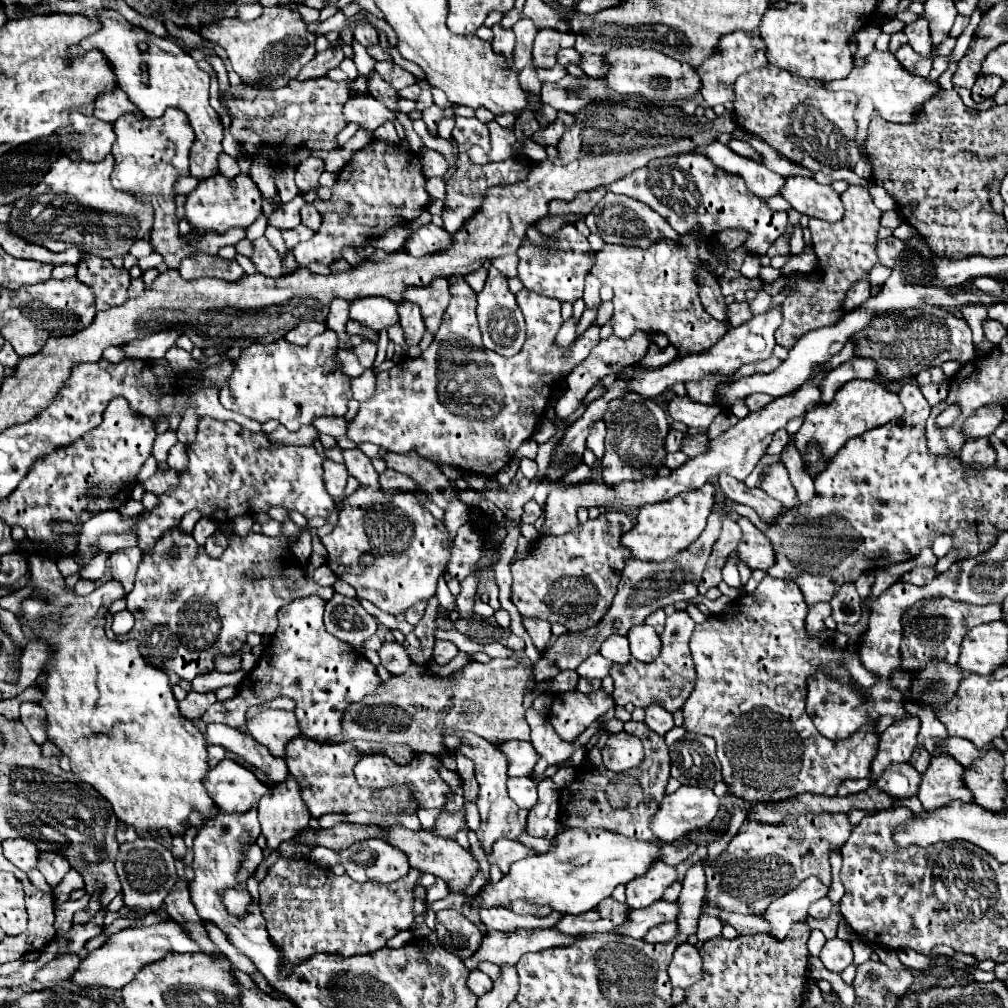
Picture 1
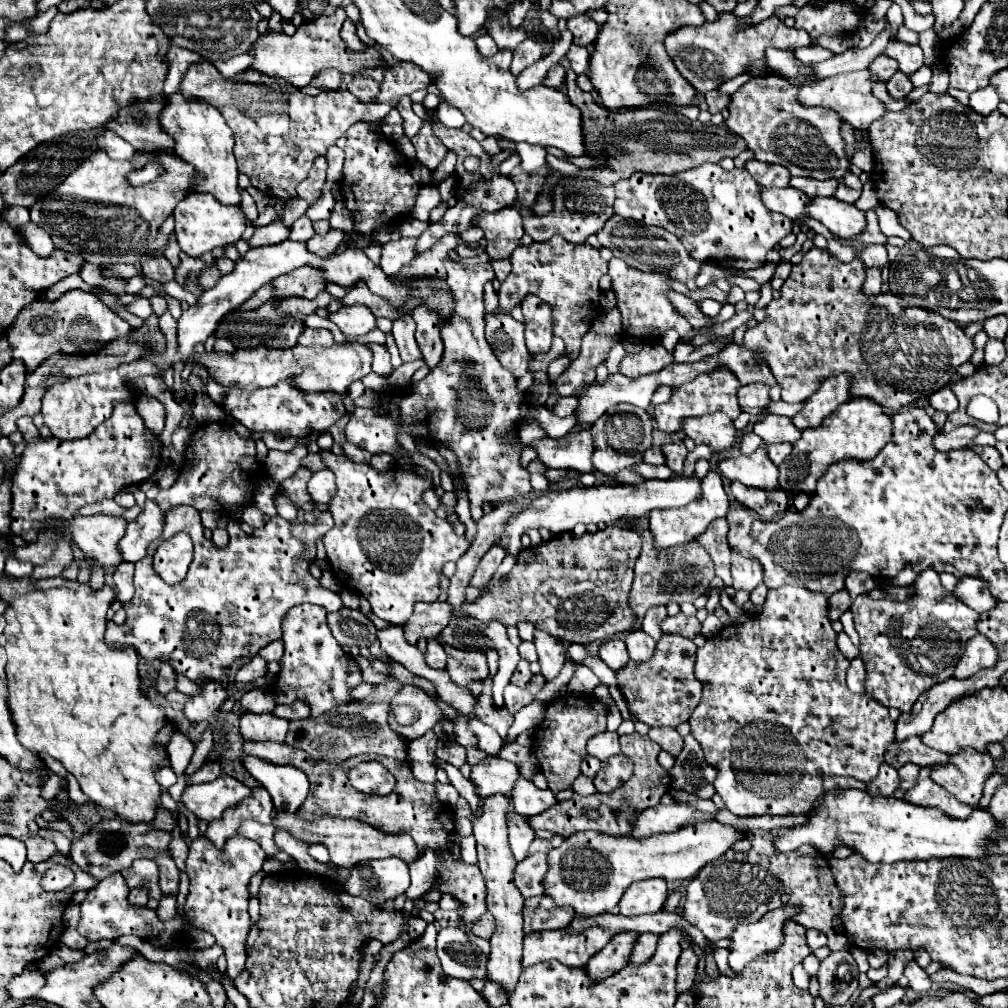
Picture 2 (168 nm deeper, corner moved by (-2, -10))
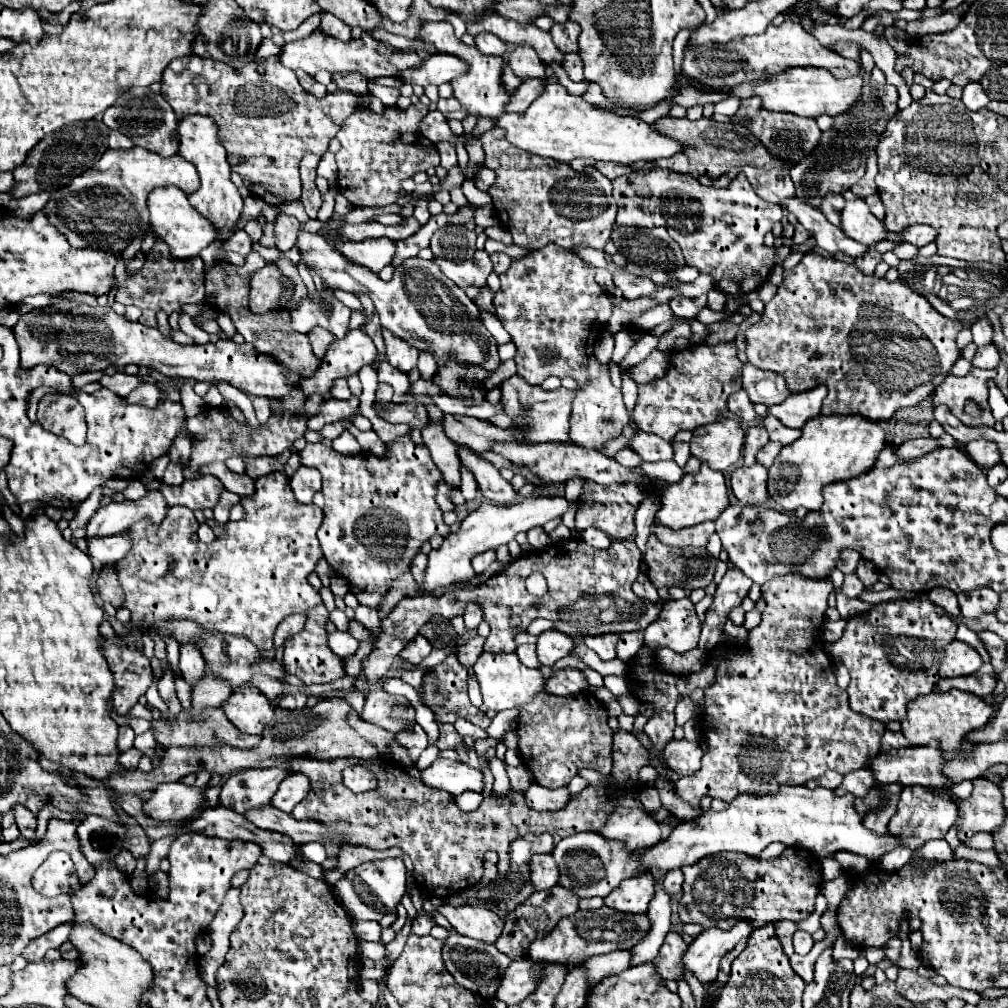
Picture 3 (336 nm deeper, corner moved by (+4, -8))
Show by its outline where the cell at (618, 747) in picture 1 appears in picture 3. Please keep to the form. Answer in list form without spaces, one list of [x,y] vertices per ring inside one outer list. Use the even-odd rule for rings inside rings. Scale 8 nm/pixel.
[[[484,652],[474,664],[474,674],[488,708],[520,708],[520,724],[516,730],[520,758],[540,786],[550,790],[562,788],[580,768],[592,768],[600,774],[612,772],[612,730],[606,724],[608,716],[604,706],[592,692],[574,696],[546,694],[542,674],[526,668],[516,653]]]

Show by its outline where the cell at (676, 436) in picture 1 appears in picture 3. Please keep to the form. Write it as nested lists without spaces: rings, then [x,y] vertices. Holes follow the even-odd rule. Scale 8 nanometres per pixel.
[[[624,448],[620,450],[616,456],[614,456],[622,466],[628,466],[628,468],[636,468],[642,464],[642,458],[638,458],[638,454],[632,450],[632,448]]]

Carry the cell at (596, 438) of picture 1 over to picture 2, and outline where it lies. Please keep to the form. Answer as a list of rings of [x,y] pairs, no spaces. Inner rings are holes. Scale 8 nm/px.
[[[564,434],[554,440],[544,436],[542,440],[534,440],[530,446],[536,448],[538,460],[548,468],[574,468],[580,472],[592,470],[592,434]]]

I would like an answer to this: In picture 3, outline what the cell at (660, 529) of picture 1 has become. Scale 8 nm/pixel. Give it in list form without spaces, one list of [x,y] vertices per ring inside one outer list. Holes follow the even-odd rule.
[[[706,464],[700,466],[698,476],[686,474],[680,482],[668,486],[662,494],[662,508],[656,514],[656,522],[670,528],[670,530],[682,530],[706,520],[716,520],[718,514],[728,506],[728,488],[722,472],[710,470]]]

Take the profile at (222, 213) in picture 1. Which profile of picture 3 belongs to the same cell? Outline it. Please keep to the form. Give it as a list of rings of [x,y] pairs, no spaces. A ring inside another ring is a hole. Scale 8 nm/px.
[[[178,186],[156,188],[148,198],[148,208],[152,230],[170,246],[174,258],[194,258],[200,254],[200,250],[204,250],[210,242],[218,238],[218,228],[214,226],[214,222],[210,222],[210,218],[194,210],[194,206],[188,202],[188,194]]]

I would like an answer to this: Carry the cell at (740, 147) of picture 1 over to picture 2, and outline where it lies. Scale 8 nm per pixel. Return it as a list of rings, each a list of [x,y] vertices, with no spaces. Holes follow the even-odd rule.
[[[750,160],[746,164],[746,170],[752,174],[752,178],[766,188],[778,186],[778,188],[788,188],[790,184],[790,172],[782,166],[774,166],[774,164],[764,164],[758,160]]]

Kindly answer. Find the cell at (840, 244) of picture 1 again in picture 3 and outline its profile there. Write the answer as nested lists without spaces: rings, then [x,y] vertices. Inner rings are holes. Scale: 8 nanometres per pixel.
[[[808,252],[804,254],[804,258],[800,260],[800,264],[792,270],[784,270],[784,280],[782,284],[778,286],[778,292],[774,294],[774,298],[764,306],[764,312],[760,316],[760,322],[752,324],[746,328],[744,336],[746,336],[746,356],[748,356],[748,362],[760,370],[770,370],[770,372],[776,372],[780,376],[784,376],[786,380],[786,388],[790,394],[798,394],[798,392],[804,392],[804,390],[810,390],[810,388],[816,388],[818,384],[826,384],[828,386],[828,398],[822,406],[822,414],[862,414],[870,420],[890,420],[892,414],[898,410],[898,408],[904,408],[904,406],[916,406],[920,404],[922,400],[926,400],[934,388],[938,384],[944,382],[944,378],[950,374],[950,368],[954,366],[956,358],[960,356],[960,348],[956,346],[956,336],[958,332],[962,330],[962,322],[958,320],[950,320],[950,318],[944,318],[942,314],[938,314],[924,296],[920,296],[918,292],[914,292],[912,288],[908,288],[904,282],[896,280],[896,282],[886,282],[878,276],[866,276],[862,274],[854,264],[848,264],[848,262],[838,262],[838,260],[832,260],[832,258],[824,258],[820,254],[814,254],[814,252]]]

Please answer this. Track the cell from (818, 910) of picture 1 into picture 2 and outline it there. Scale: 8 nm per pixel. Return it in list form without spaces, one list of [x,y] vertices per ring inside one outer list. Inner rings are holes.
[[[808,930],[808,932],[806,932],[806,944],[808,944],[810,950],[814,952],[816,948],[826,946],[826,936],[824,936],[822,932],[818,932],[818,930]]]

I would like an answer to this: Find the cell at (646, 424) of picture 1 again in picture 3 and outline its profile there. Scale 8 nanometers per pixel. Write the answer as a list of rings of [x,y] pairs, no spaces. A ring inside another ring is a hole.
[[[556,244],[544,246],[540,250],[532,250],[524,258],[514,258],[512,266],[504,274],[500,274],[502,288],[494,296],[494,308],[498,320],[508,330],[512,342],[518,348],[518,354],[514,358],[518,364],[518,376],[522,376],[532,386],[540,386],[550,376],[574,378],[580,386],[580,394],[578,398],[574,398],[574,406],[572,406],[570,440],[580,448],[602,450],[610,440],[622,434],[624,426],[628,426],[632,418],[622,402],[622,392],[610,382],[608,366],[600,364],[594,358],[596,334],[602,330],[602,326],[608,322],[612,314],[612,304],[608,300],[608,294],[604,288],[596,284],[594,272],[596,268],[590,262],[582,260],[574,250]]]

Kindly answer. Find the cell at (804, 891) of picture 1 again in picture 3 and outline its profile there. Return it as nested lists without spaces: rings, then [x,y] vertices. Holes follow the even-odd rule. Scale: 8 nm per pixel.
[[[740,920],[732,930],[704,930],[700,936],[696,936],[696,940],[690,944],[690,950],[686,952],[686,970],[692,970],[700,982],[714,982],[722,956],[734,950],[738,942],[748,940],[752,930],[754,926],[748,920]]]

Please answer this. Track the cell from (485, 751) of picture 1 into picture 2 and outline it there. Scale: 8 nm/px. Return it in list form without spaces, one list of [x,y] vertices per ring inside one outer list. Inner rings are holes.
[[[494,794],[486,798],[484,814],[480,818],[474,818],[474,836],[476,836],[476,850],[478,850],[478,866],[488,886],[486,904],[492,916],[496,918],[496,932],[490,938],[490,962],[488,962],[488,980],[494,980],[502,984],[508,992],[514,990],[518,984],[518,976],[522,972],[520,964],[520,952],[522,952],[522,904],[524,898],[518,892],[514,880],[512,880],[512,868],[516,868],[516,860],[512,856],[510,844],[508,844],[508,824],[506,824],[506,812],[508,812],[508,798],[504,794]]]

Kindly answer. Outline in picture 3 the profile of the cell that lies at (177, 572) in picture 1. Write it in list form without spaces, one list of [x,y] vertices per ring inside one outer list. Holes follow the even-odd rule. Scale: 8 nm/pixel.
[[[270,472],[258,478],[256,492],[242,498],[242,508],[246,510],[246,516],[238,522],[228,522],[220,540],[210,544],[204,544],[196,538],[196,518],[186,506],[170,506],[166,518],[160,524],[142,518],[130,526],[128,534],[132,538],[132,550],[126,554],[126,558],[122,558],[122,562],[116,564],[116,570],[126,594],[124,608],[132,612],[132,626],[142,630],[144,626],[150,628],[156,622],[192,620],[206,630],[246,636],[260,650],[270,650],[274,630],[286,616],[324,604],[320,592],[308,582],[308,574],[322,556],[322,548],[316,538],[316,530],[324,518],[322,508],[296,502],[294,492],[290,490],[282,472]],[[168,560],[178,560],[174,570],[170,570]]]

